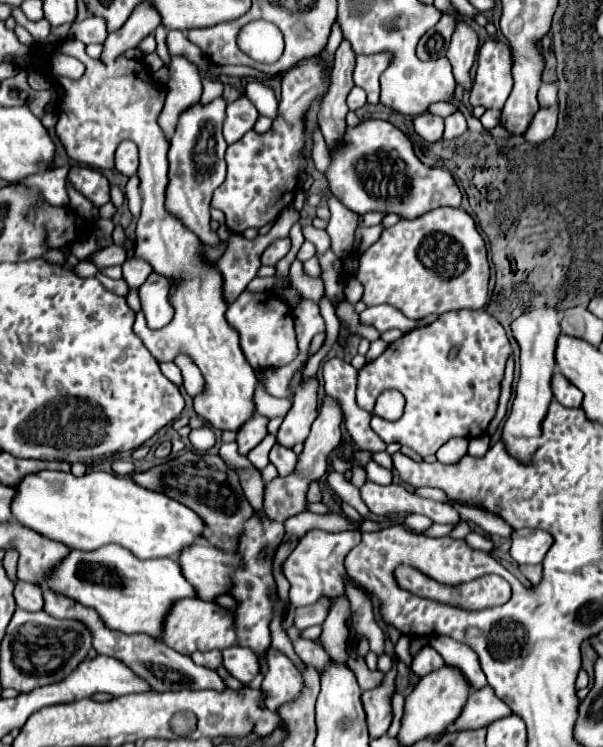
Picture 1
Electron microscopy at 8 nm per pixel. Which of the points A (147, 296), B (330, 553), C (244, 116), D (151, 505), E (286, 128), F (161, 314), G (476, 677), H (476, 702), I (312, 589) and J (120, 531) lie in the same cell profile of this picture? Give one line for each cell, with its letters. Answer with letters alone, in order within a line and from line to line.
A F
B I
C
D J
E
G
H

